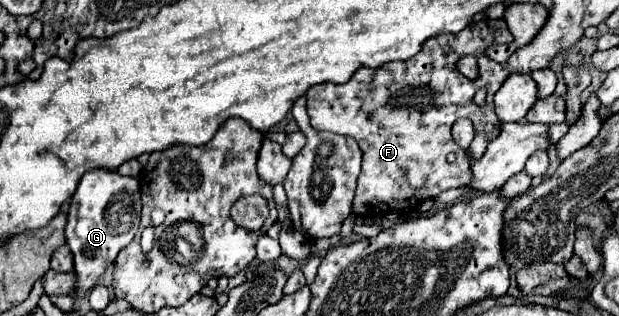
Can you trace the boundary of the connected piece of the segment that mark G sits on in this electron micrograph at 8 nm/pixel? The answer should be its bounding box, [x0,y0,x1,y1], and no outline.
[65,169,141,295]

